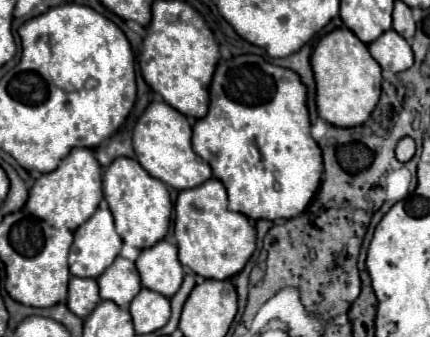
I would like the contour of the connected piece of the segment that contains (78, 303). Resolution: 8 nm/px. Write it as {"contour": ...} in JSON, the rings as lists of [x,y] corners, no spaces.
{"contour":[[[72,277],[70,279],[70,289],[68,289],[68,307],[74,311],[78,317],[88,317],[90,311],[100,303],[98,295],[98,283],[94,279],[82,279],[82,277]]]}

